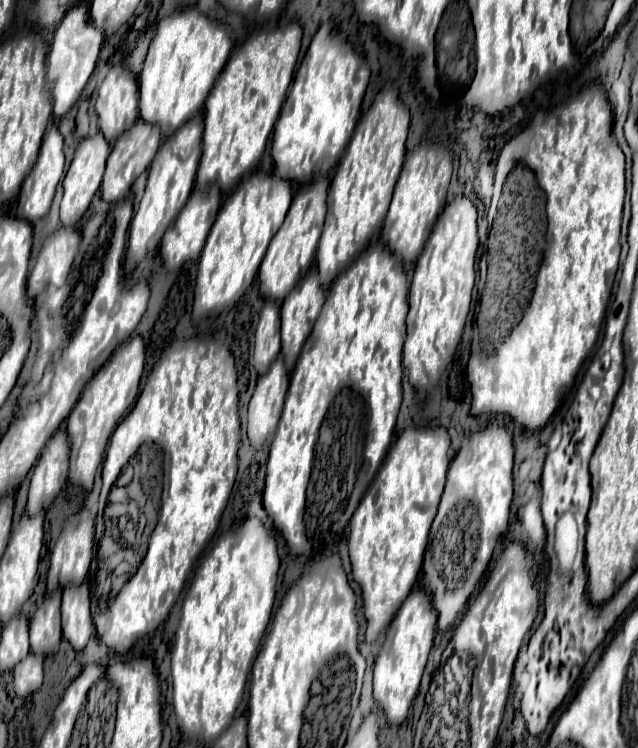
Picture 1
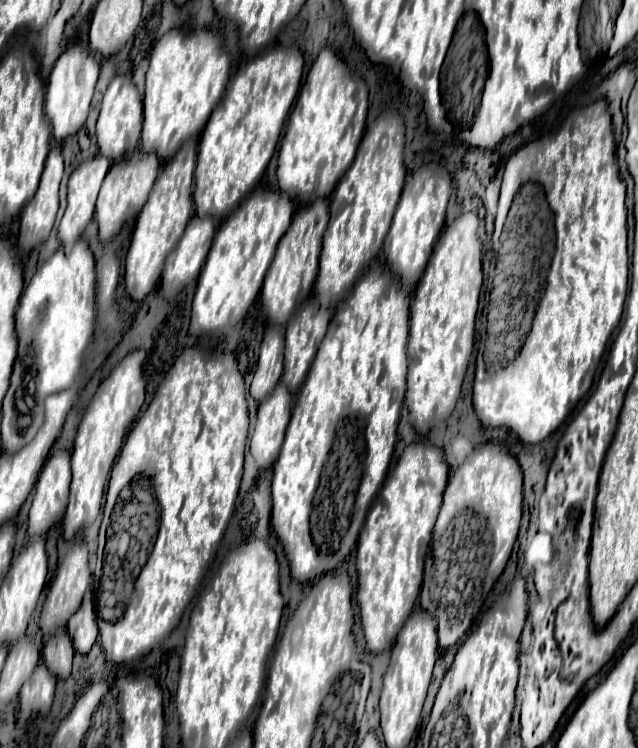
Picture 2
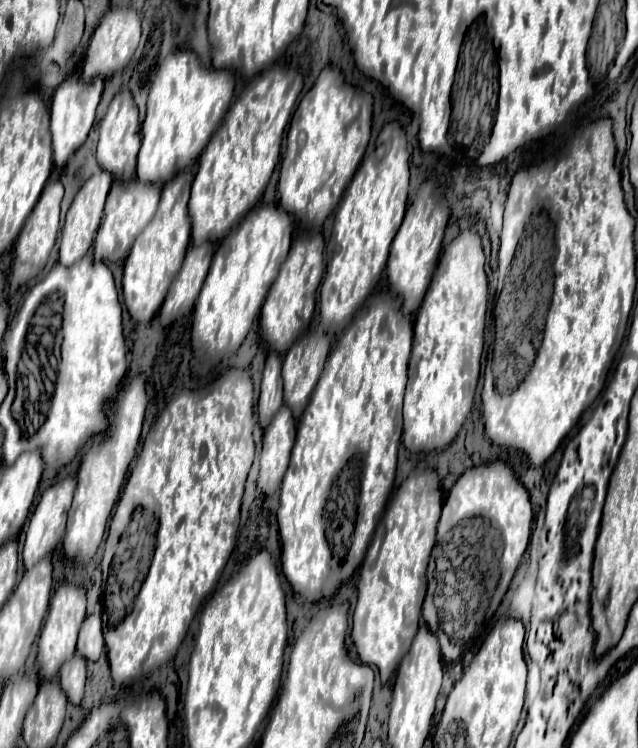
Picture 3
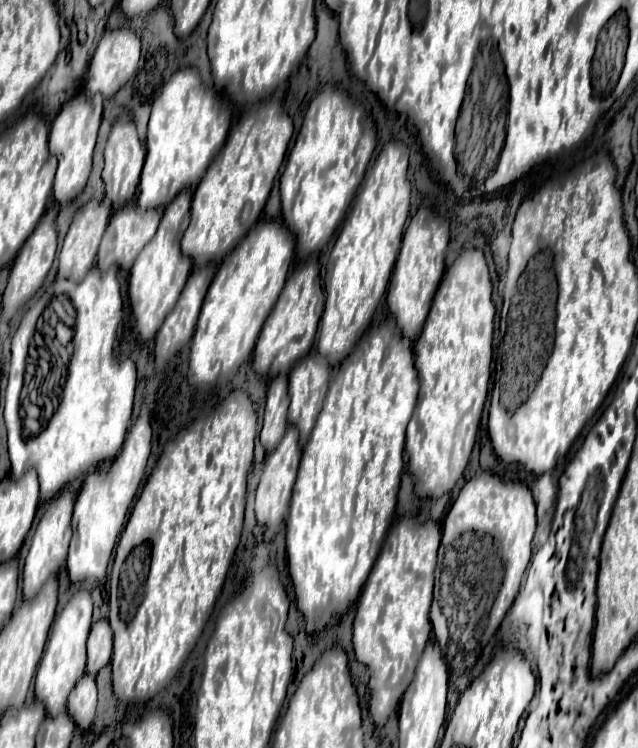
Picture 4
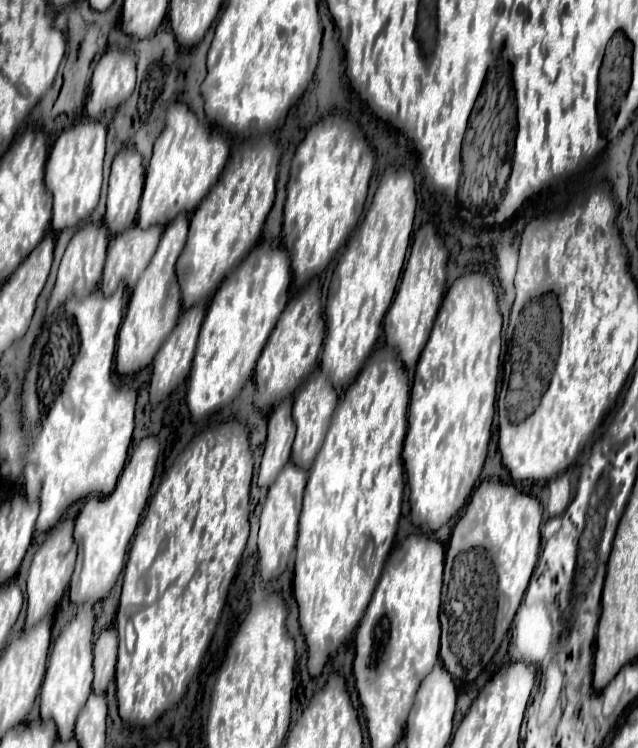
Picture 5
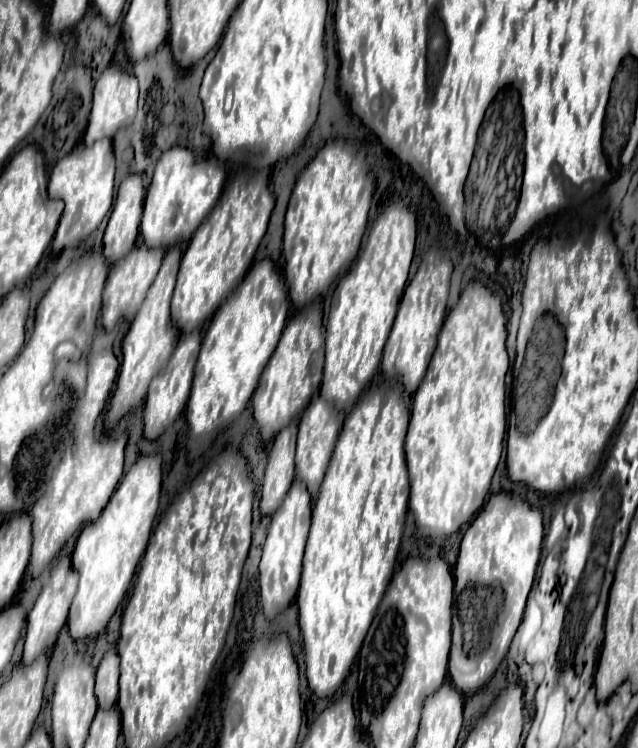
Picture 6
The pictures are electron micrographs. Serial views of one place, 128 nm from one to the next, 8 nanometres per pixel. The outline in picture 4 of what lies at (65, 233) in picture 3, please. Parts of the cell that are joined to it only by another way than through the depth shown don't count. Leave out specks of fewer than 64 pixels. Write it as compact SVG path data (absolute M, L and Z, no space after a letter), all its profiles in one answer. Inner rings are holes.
M102 198L100 202L90 200L74 214L58 256L60 264L58 272L62 276L68 276L72 280L82 280L88 268L94 266L100 236L104 234L110 214L112 206L106 198Z

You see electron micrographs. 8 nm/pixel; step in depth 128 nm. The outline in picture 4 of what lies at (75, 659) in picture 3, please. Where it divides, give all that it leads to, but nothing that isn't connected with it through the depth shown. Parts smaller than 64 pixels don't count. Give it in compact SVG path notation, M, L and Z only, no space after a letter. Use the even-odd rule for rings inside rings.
M88 672L82 674L82 678L76 682L76 686L72 688L70 696L68 696L68 710L74 718L74 722L88 732L92 718L94 718L94 710L96 710L96 682L94 676L90 676Z

